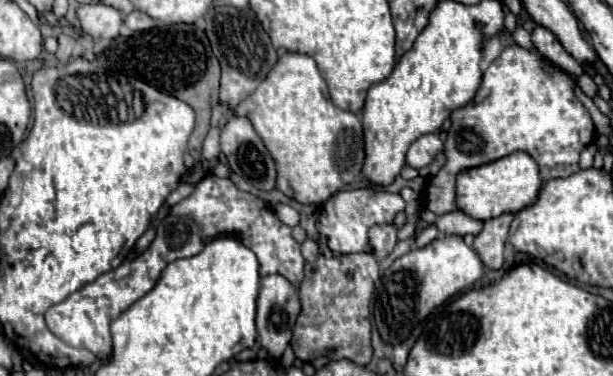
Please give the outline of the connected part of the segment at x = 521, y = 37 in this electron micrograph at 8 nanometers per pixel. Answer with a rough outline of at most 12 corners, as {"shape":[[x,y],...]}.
{"shape":[[523,27],[513,31],[515,43],[523,49],[537,53],[531,35]]}

